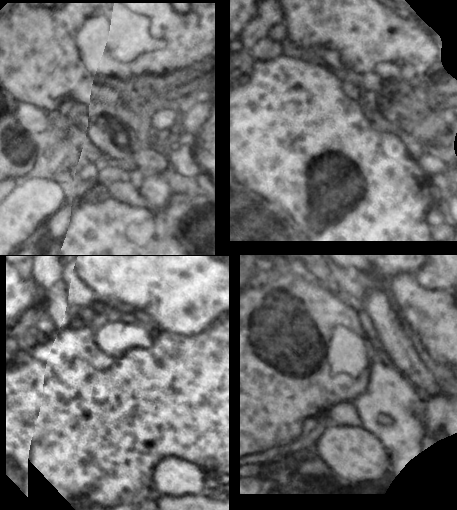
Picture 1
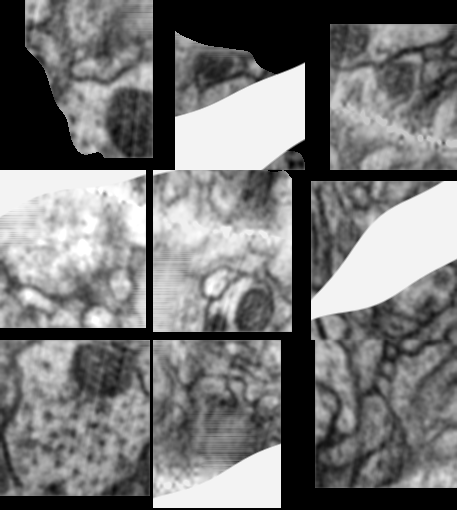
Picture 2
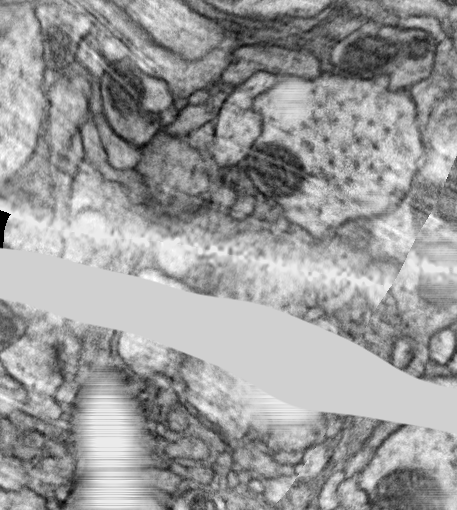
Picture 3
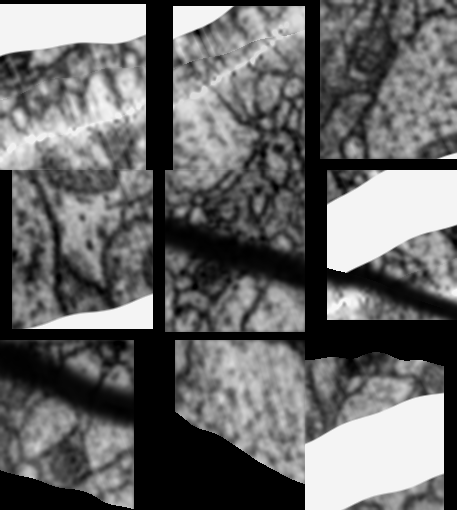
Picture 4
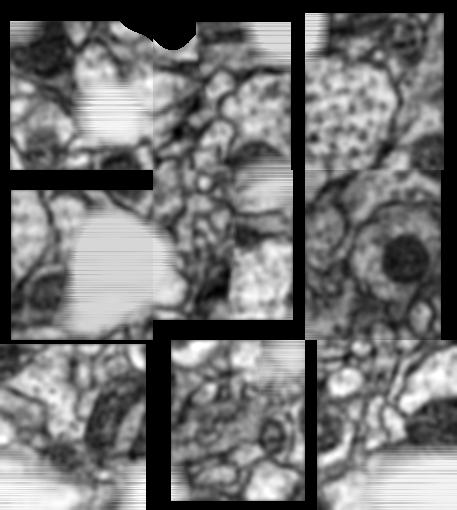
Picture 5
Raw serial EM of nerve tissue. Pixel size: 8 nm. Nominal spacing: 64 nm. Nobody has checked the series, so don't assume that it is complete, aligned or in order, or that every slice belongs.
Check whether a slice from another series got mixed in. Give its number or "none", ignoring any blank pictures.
1

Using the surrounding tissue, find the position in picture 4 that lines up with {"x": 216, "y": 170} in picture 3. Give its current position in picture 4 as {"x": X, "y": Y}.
{"x": 17, "y": 114}

